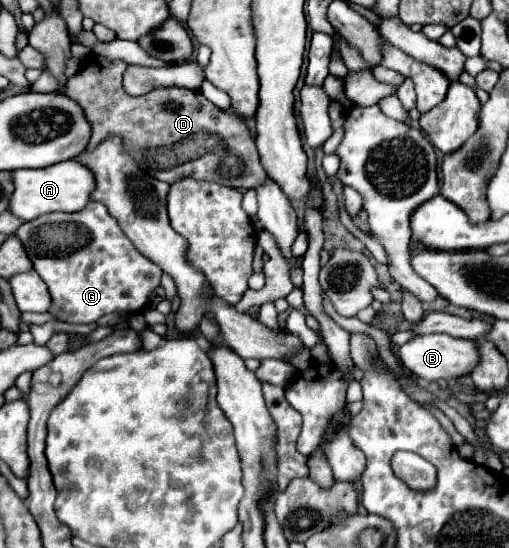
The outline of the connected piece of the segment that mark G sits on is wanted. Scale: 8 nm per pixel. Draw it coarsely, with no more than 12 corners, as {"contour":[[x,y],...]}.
{"contour":[[105,205],[17,229],[49,313],[137,313],[161,267]]}

